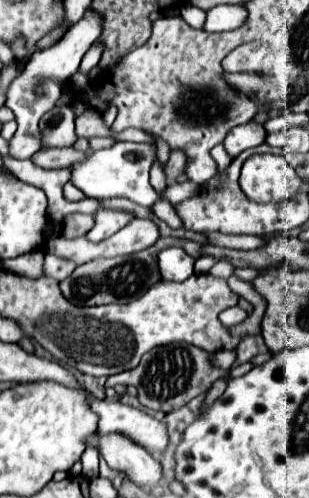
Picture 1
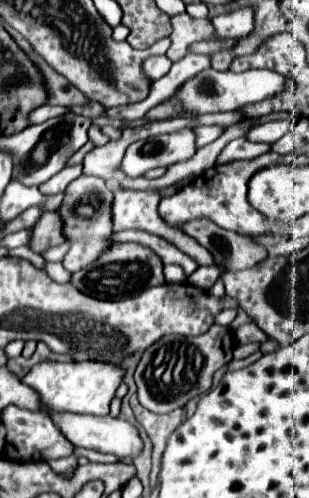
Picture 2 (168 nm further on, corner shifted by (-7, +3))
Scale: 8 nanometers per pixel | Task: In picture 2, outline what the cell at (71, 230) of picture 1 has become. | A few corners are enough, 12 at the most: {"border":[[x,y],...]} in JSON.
{"border":[[45,211],[32,228],[29,249],[43,253],[65,241],[61,219]]}

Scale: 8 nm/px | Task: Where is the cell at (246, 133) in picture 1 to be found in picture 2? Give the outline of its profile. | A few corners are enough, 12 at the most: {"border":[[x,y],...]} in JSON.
{"border":[[233,139],[217,157],[231,159],[255,159],[269,151],[269,145]]}

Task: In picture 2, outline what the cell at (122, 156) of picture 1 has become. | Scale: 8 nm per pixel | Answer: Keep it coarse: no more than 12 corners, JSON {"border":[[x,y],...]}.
{"border":[[179,129],[129,145],[121,171],[141,177],[193,157],[195,131]]}

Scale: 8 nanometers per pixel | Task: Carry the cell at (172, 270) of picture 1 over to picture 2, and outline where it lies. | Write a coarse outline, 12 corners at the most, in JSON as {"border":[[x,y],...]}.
{"border":[[165,265],[167,283],[181,283],[185,279],[179,265]]}

